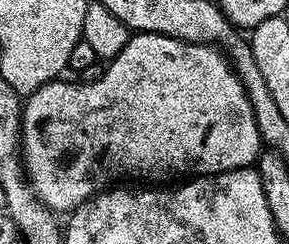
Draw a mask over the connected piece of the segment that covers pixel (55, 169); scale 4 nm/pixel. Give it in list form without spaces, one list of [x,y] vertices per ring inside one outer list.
[[[141,32],[130,37],[127,45],[102,69],[98,80],[66,84],[66,79],[52,80],[50,84],[41,86],[36,92],[26,97],[23,109],[23,134],[21,151],[23,166],[27,179],[37,198],[46,208],[56,214],[70,214],[77,206],[81,206],[97,190],[108,187],[118,176],[140,176],[143,182],[171,182],[176,178],[195,176],[212,176],[218,172],[228,172],[238,168],[252,167],[258,161],[261,141],[257,130],[257,118],[253,118],[253,106],[247,97],[243,80],[231,66],[230,59],[218,47],[209,44],[190,44],[177,38],[169,38],[165,34]]]

